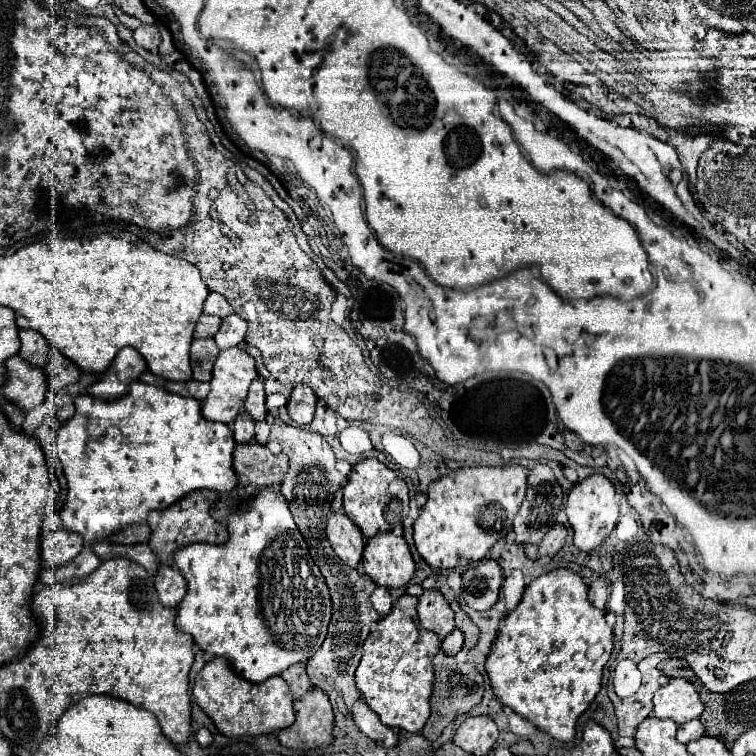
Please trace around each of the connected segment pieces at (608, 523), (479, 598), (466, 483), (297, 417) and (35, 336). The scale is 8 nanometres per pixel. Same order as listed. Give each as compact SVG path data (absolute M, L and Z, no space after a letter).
M601 473L589 475L587 479L575 483L569 491L565 513L575 531L575 537L573 537L575 545L583 551L591 551L599 547L605 541L605 537L613 531L613 527L617 525L617 517L619 517L619 505L617 505L613 483Z
M483 559L477 567L463 573L461 597L475 611L487 611L497 603L503 577L501 567L493 559Z
M521 465L461 467L435 479L427 491L427 503L421 507L421 513L415 521L415 547L419 555L433 569L467 569L479 563L487 555L491 545L511 531L513 517L525 499L525 489L527 469L523 469Z
M295 385L293 393L291 393L291 399L287 403L289 417L297 425L309 425L313 421L313 415L315 415L315 403L317 403L317 397L315 397L311 387Z
M21 329L19 331L21 337L21 351L19 357L29 361L35 367L45 367L47 363L47 355L49 355L49 343L47 339L31 329Z

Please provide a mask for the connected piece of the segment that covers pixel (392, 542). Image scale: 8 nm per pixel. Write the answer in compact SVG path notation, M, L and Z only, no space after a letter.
M381 533L367 541L363 553L365 573L381 587L405 587L415 573L415 561L403 537Z

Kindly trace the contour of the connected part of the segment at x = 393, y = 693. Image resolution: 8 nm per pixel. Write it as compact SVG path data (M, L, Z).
M401 595L391 613L379 619L375 631L363 643L363 657L355 671L355 681L365 703L379 715L383 725L409 733L423 729L431 713L429 697L435 681L431 659L439 649L439 637L419 625L417 597Z

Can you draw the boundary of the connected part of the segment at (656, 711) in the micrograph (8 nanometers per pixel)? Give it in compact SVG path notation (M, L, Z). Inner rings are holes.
M669 679L653 697L653 715L657 719L671 719L683 725L703 713L703 703L695 687L685 679Z

